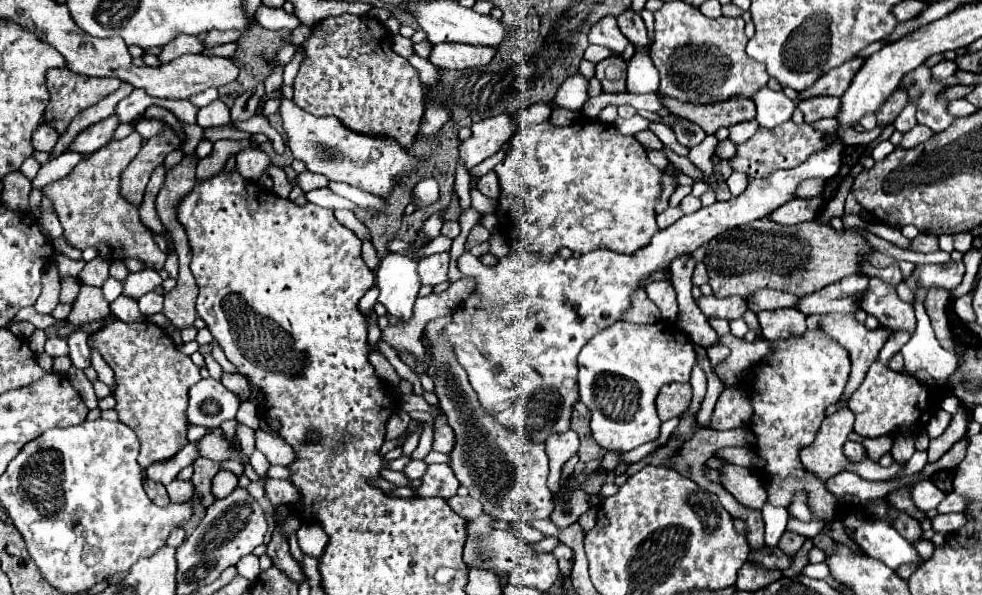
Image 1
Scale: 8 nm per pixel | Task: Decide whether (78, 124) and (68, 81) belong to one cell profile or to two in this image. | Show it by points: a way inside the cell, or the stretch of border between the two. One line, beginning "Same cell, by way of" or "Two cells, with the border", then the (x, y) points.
Two cells, with the border (59, 134), (63, 134), (67, 130), (69, 123), (81, 111), (96, 105), (101, 99), (106, 99), (111, 93), (117, 91), (123, 83)

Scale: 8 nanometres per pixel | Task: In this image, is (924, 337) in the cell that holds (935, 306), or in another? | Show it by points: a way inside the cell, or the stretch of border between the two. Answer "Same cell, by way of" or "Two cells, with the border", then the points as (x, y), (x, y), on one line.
Two cells, with the border (926, 292), (924, 308), (927, 315), (929, 315), (938, 342), (943, 349), (956, 353)

